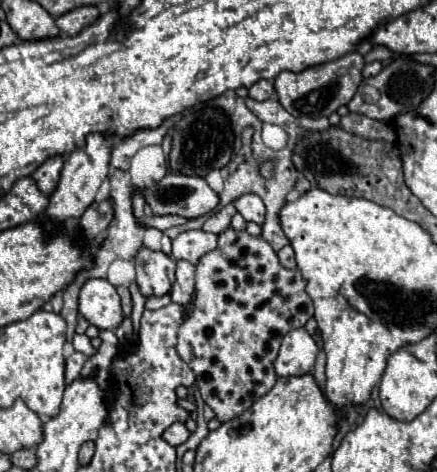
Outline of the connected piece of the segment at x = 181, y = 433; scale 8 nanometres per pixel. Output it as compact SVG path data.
M173 423L171 427L167 427L165 429L165 433L161 435L169 445L181 445L181 443L185 443L187 441L187 437L189 437L189 431L187 431L187 427L183 425L183 423Z

